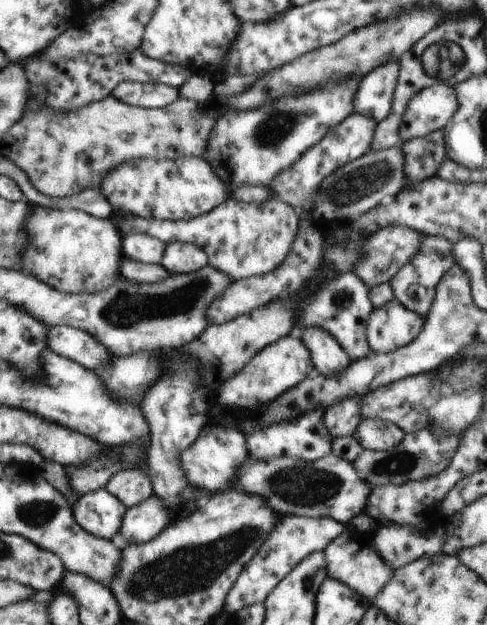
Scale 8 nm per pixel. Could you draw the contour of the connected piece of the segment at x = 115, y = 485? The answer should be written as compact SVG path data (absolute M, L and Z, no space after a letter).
M128 469L115 474L105 489L126 508L139 505L153 495L152 483L143 469Z

